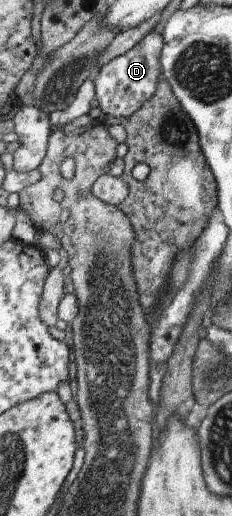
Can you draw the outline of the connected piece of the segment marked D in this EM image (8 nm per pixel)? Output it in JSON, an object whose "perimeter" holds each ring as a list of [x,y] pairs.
{"perimeter":[[[149,32],[131,49],[114,57],[92,75],[94,98],[103,115],[123,118],[126,122],[153,96],[161,78],[159,55],[163,48],[161,33]]]}

